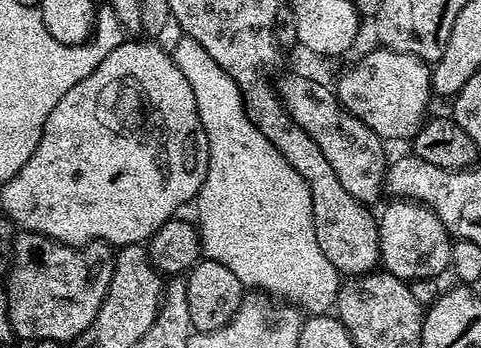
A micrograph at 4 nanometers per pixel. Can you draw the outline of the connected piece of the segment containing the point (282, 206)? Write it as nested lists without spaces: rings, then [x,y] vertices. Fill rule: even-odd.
[[[181,36],[178,39],[177,47],[172,47],[171,50],[173,63],[177,65],[179,72],[183,72],[183,76],[187,76],[187,84],[191,84],[191,92],[195,92],[195,104],[199,108],[199,120],[203,124],[207,144],[209,145],[207,176],[203,180],[201,191],[197,193],[195,199],[195,207],[197,206],[195,225],[201,236],[201,248],[204,257],[211,261],[218,261],[226,268],[231,268],[231,271],[235,272],[245,288],[252,288],[254,291],[264,292],[274,299],[284,300],[286,303],[292,304],[313,316],[332,311],[337,301],[337,294],[341,291],[343,278],[333,267],[331,260],[327,260],[327,256],[323,256],[323,252],[315,240],[313,213],[311,212],[311,192],[308,184],[305,183],[305,178],[291,166],[289,161],[277,151],[275,144],[271,144],[271,140],[267,140],[267,136],[263,136],[263,132],[249,119],[249,114],[245,111],[245,98],[241,95],[237,82],[231,80],[231,76],[227,76],[227,72],[223,72],[223,68],[219,68],[219,64],[211,58],[211,52],[207,52],[207,48],[203,48],[203,44],[199,44],[193,38]]]

